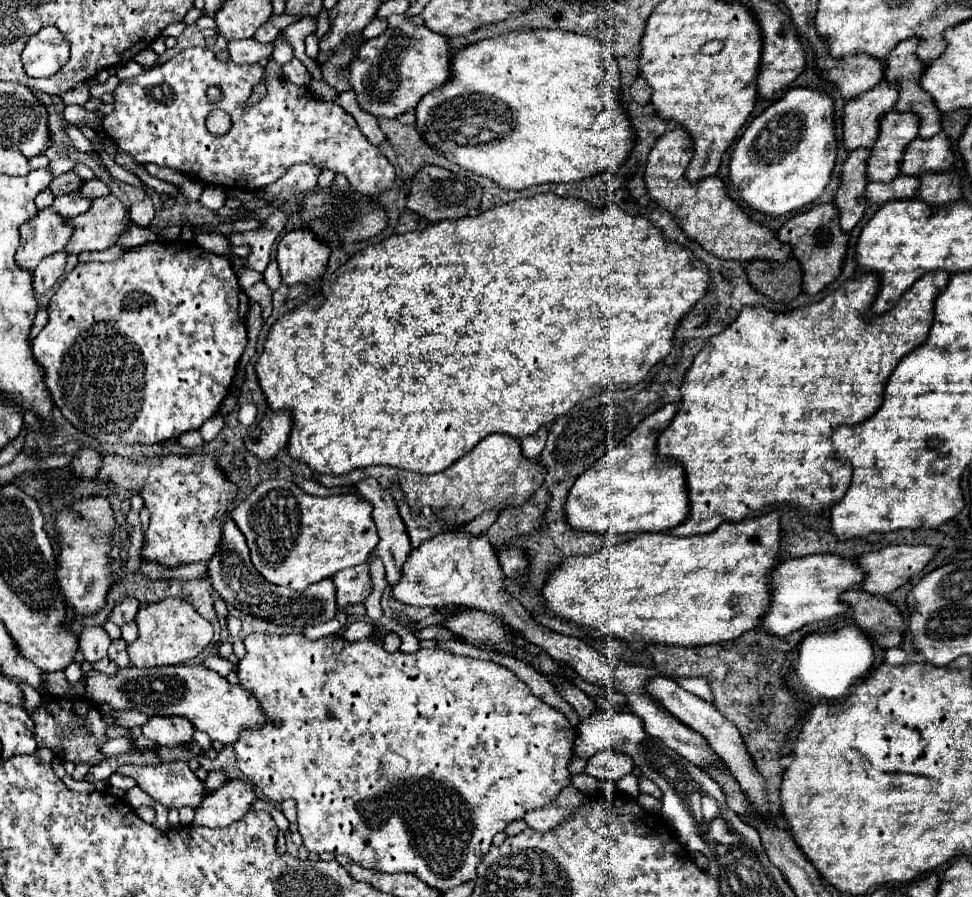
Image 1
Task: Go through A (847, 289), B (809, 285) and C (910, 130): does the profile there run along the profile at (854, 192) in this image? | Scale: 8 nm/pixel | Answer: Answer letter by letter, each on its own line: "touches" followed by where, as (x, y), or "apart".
A: apart
B: touches (839, 219)
C: touches (867, 165)

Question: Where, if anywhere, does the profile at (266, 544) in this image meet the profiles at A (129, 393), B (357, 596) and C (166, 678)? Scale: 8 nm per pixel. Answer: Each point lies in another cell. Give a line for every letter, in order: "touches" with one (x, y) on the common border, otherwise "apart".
A: apart
B: touches (349, 567)
C: apart

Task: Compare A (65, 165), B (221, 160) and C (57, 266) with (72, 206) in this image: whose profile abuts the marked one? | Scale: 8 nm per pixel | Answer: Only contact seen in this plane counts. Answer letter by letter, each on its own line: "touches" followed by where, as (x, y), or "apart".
A: apart
B: apart
C: apart

